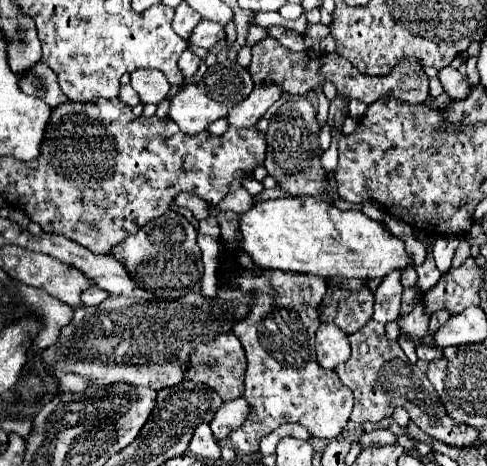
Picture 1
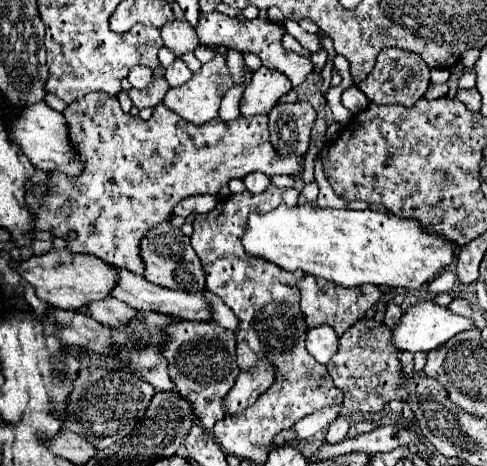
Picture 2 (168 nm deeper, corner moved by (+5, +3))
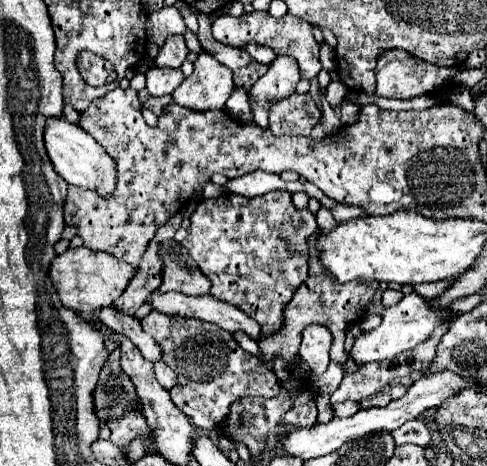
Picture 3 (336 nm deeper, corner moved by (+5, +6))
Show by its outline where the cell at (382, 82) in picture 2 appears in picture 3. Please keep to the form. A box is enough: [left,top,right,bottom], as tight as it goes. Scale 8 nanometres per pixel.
[376,50,456,100]

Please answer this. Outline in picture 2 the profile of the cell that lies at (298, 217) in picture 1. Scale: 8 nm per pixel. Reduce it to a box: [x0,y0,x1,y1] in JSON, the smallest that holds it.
[242,203,454,289]

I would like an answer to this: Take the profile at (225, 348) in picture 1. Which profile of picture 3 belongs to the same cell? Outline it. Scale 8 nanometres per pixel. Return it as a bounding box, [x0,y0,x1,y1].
[140,310,280,428]

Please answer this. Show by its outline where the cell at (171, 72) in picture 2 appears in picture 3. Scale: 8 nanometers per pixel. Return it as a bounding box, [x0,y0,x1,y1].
[146,68,184,96]

